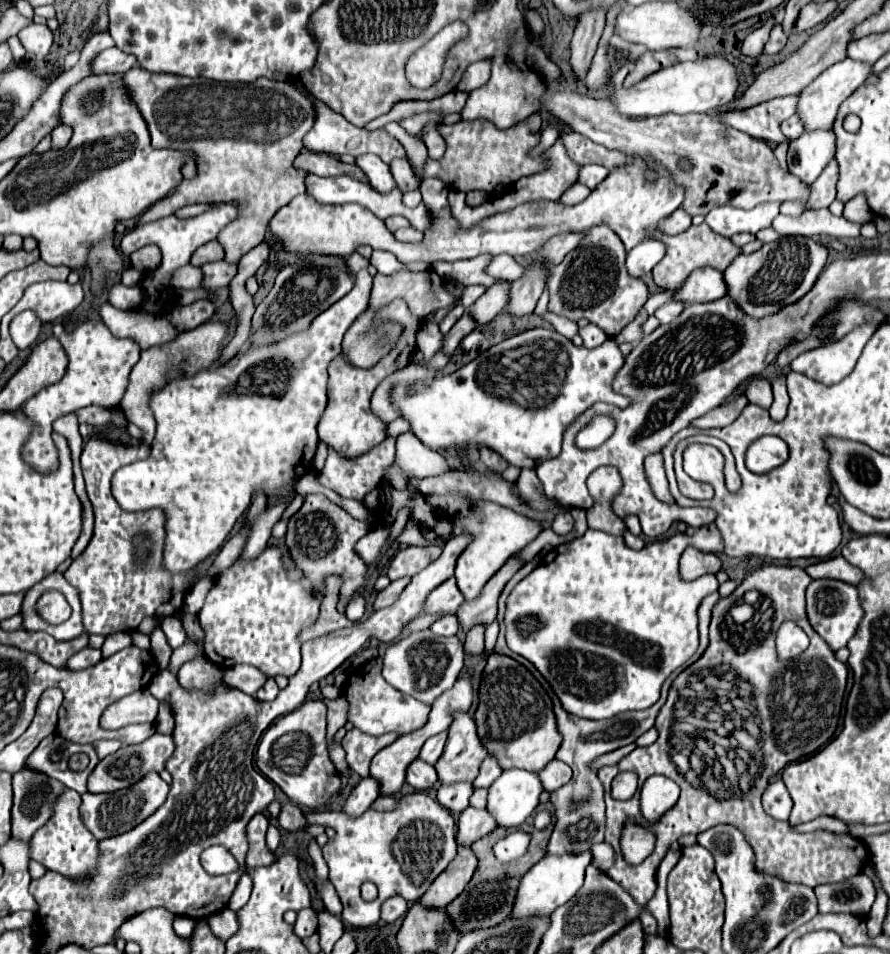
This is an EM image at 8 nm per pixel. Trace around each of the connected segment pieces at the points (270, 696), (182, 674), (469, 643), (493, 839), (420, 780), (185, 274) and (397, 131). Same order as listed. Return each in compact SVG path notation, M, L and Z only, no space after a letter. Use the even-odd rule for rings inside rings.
M268 678L268 682L258 690L258 694L256 694L256 698L258 700L274 700L276 696L278 696L278 692L280 692L280 688L276 686L276 682L274 682L274 678Z
M204 656L186 662L178 674L176 674L178 682L184 688L206 688L210 690L216 682L222 680L222 670L218 666L214 666L212 662L208 662Z
M476 626L476 628L472 628L466 634L464 650L470 656L476 656L476 654L482 654L484 652L484 626Z
M496 828L492 834L484 836L480 842L474 842L472 844L472 850L478 858L478 868L476 868L476 874L472 876L472 880L468 882L468 886L464 888L464 892L452 900L444 912L448 916L452 916L452 922L456 926L456 930L460 934L466 934L470 930L480 930L480 928L492 928L492 926L498 926L500 922L504 922L510 912L512 912L512 904L514 904L514 898L516 898L516 890L518 890L518 884L520 884L520 878L544 856L546 852L546 844L548 844L548 838L550 838L550 828L544 828L544 830L534 830L532 832L532 842L528 846L528 852L514 860L514 862L508 862L508 864L500 864L492 852L492 846L500 840L500 832L504 832L506 828Z
M416 758L406 770L406 782L416 790L426 790L438 782L438 776L434 766L428 766L424 760Z
M192 264L182 266L180 270L176 270L176 274L172 274L170 285L172 287L200 288L202 286L202 272L200 272L200 268L196 268Z
M390 122L390 124L384 126L384 128L388 130L388 134L392 134L394 138L398 138L398 140L402 142L402 146L404 146L408 158L410 158L412 172L414 172L416 180L422 182L422 174L420 174L420 170L422 170L424 162L428 160L428 150L426 150L426 146L424 146L416 136L410 136L410 134L408 134L400 124L396 124L396 122Z

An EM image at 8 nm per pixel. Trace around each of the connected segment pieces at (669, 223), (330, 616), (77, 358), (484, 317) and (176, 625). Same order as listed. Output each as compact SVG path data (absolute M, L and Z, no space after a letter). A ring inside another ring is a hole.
M674 210L668 220L660 222L660 230L664 230L666 234L680 234L684 230L688 230L692 224L692 218L688 218L688 214L684 214L684 210Z
M328 578L326 580L326 590L324 590L324 602L320 606L320 616L316 624L300 634L300 640L312 640L318 636L324 636L328 632L334 632L344 626L350 626L352 622L344 614L336 614L336 600L338 600L338 590L340 590L340 578Z
M84 322L80 324L72 334L64 332L60 324L52 326L54 336L62 342L70 364L64 374L64 378L44 390L40 390L34 398L30 398L22 412L28 420L32 420L32 434L28 436L28 442L24 444L22 458L32 466L32 470L40 474L56 472L60 462L56 454L56 446L50 438L52 434L52 422L60 416L66 416L70 412L76 412L78 408L84 406L102 406L102 408L114 408L120 404L126 386L128 386L128 374L130 368L138 362L140 358L140 346L130 340L130 338L116 338L104 322Z
M500 282L488 288L488 292L484 296L480 296L470 308L468 314L472 314L472 318L476 318L476 324L484 326L488 322L492 322L506 306L508 302L508 282Z
M168 616L168 618L162 622L162 630L164 630L164 634L166 634L168 644L170 644L172 650L178 648L178 646L182 646L182 644L186 642L186 630L184 630L184 626L182 626L182 622L180 622L178 618Z

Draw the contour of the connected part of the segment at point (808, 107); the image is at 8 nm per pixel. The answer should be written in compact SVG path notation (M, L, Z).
M846 58L842 62L836 62L834 66L830 66L828 70L824 70L812 84L808 84L802 94L800 94L800 102L798 102L798 114L804 120L804 128L806 130L830 130L836 118L836 112L840 108L840 104L860 86L866 82L866 78L870 76L872 66L868 66L866 62L856 62L852 58Z

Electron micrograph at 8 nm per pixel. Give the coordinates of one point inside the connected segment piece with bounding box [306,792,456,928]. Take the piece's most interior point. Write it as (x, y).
(402, 852)

